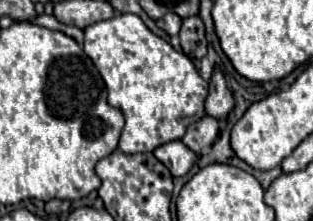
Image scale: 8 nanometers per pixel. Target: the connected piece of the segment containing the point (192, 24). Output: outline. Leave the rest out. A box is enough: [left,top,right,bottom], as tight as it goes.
[179,16,207,60]

